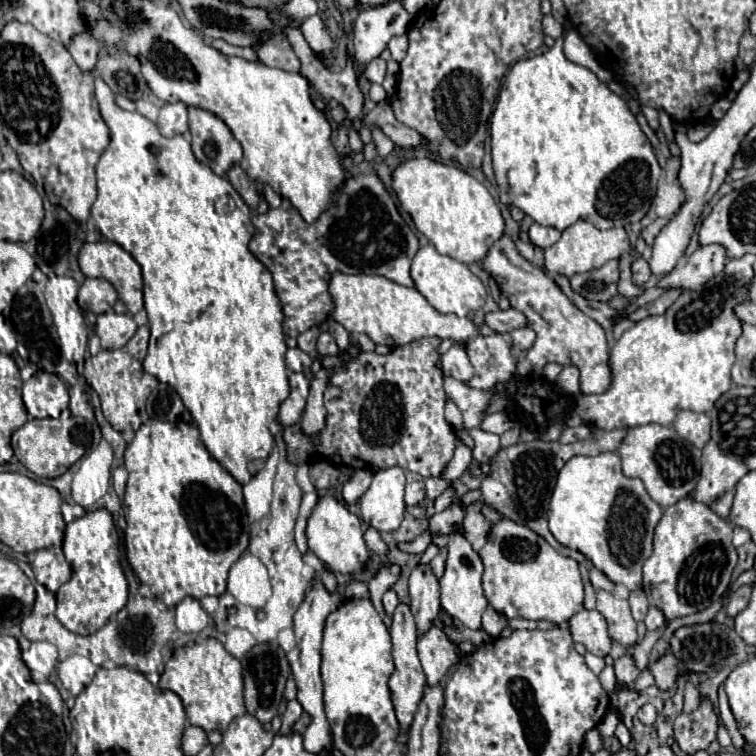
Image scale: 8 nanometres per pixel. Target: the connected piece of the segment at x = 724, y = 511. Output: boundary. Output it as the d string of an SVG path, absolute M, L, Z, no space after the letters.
M725 492L711 502L711 510L715 514L719 514L721 518L727 518L731 512L731 504L733 504L733 492Z

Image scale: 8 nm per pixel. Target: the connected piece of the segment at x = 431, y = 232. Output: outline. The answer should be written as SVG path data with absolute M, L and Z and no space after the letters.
M409 158L393 170L391 178L391 188L395 190L403 210L413 218L415 228L427 236L437 252L463 260L463 264L481 262L487 248L503 236L505 222L493 196L467 172L431 158Z

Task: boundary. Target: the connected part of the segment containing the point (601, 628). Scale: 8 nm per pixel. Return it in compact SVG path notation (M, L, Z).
M581 610L569 620L569 632L573 642L581 642L587 652L595 656L607 656L611 650L611 638L607 624L597 610Z

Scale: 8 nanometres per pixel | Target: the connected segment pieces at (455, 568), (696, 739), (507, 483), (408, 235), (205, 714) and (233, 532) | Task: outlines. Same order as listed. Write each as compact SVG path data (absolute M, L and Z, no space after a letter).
M463 532L449 534L447 544L447 560L445 560L445 572L439 580L441 584L441 606L463 626L479 630L481 628L481 614L487 608L487 598L483 596L481 588L481 576L483 576L483 564L479 560L479 554L471 548Z
M705 698L691 714L681 712L675 718L673 728L675 740L683 752L695 754L697 750L705 750L715 740L719 728L719 714L715 712L715 704Z
M595 430L595 436L589 440L573 442L573 444L561 444L561 442L543 442L543 440L531 440L523 444L513 444L509 448L501 448L497 456L491 460L491 472L481 482L481 498L487 506L497 510L503 518L509 518L517 524L523 524L543 536L555 550L561 548L561 544L553 538L553 534L547 528L547 510L551 500L551 490L555 488L555 480L563 464L573 456L597 456L601 452L615 452L625 436L625 430Z
M359 174L359 176L349 178L345 186L339 190L337 204L325 210L315 224L307 224L299 216L297 208L291 206L289 200L283 198L279 208L269 208L265 214L253 216L253 226L255 226L255 236L249 242L249 250L259 262L267 266L267 270L273 276L275 292L283 304L283 314L285 314L283 332L291 338L297 338L301 332L309 330L311 326L323 324L333 312L333 300L327 290L329 278L333 272L379 274L397 284L413 286L413 280L409 276L409 266L411 266L415 252L419 250L419 240L399 216L391 194L385 190L377 174Z
M207 638L201 644L177 648L171 660L165 664L165 672L161 674L159 688L179 694L187 718L191 718L191 724L203 728L205 732L227 730L229 722L235 716L245 714L241 662L235 656L231 656L217 638Z
M147 420L137 432L131 444L127 444L125 450L125 468L129 472L129 480L127 480L127 492L123 498L123 512L125 512L125 520L127 520L127 530L125 530L125 548L127 548L127 560L131 564L131 568L135 570L139 582L147 584L151 588L151 592L161 598L169 608L173 608L175 604L179 604L179 600L187 598L187 596L195 596L197 600L203 596L221 596L225 592L227 586L227 574L229 568L235 564L235 560L247 550L249 544L249 520L245 514L245 504L243 504L243 494L241 494L241 484L207 452L205 444L201 442L199 430L187 422L161 422L161 420Z

